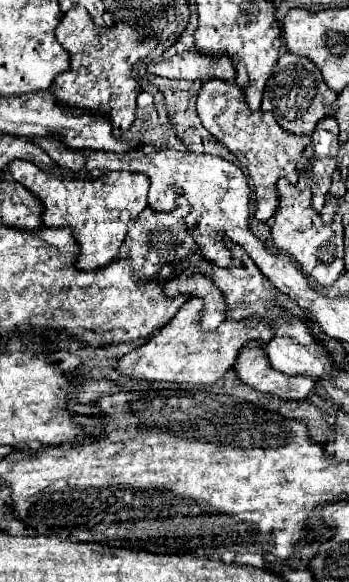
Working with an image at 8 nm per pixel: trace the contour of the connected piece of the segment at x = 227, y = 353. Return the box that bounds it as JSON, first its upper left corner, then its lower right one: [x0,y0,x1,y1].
[117,308,271,384]

